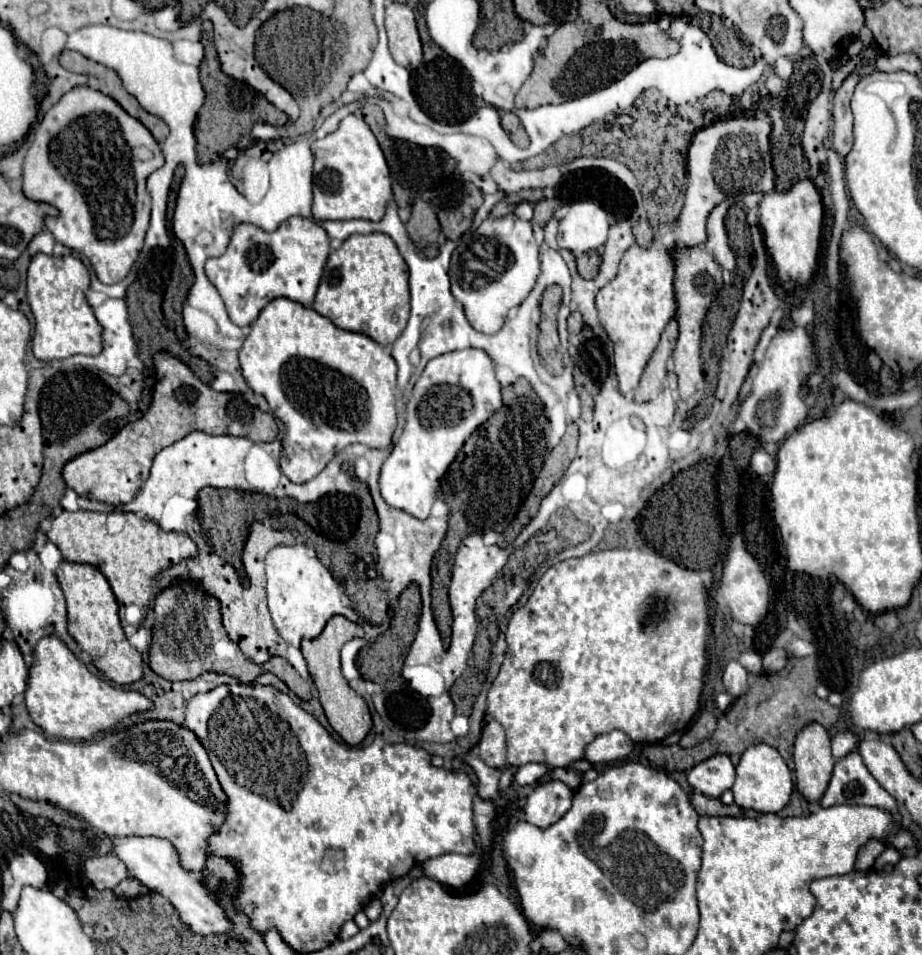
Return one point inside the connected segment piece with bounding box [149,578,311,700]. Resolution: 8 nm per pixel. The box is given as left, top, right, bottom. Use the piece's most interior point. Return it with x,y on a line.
188,636

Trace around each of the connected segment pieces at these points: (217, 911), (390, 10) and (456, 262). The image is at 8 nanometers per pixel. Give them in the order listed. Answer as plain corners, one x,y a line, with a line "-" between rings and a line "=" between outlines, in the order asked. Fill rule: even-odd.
115,838
113,840
113,852
127,864
129,872
149,890
155,890
169,898
169,902
177,908
181,920
195,933
231,934
235,928
235,922
227,918
223,896
231,890
227,882
221,882
217,890
211,890
209,884
203,880
203,874
193,874
189,870
183,870
179,862
179,854
175,854
175,846
171,842
161,838
=
389,2
385,10
385,28
393,60
405,68
417,68
423,60
423,52
413,8
409,4
=
515,214
485,218
469,242
461,242
455,248
449,266
451,292
463,304
469,324
481,334
497,334
501,330
509,310
529,296
537,276
539,244
535,242
531,222
519,220

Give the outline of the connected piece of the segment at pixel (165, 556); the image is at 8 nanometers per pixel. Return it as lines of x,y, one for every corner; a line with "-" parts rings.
63,510
51,522
47,538
61,550
67,562
85,562
99,568
109,580
119,606
137,604
141,608
149,606
151,600
151,582
155,574
169,568
171,564
181,562
187,556
197,554
195,542
183,532
165,532
157,522
141,518
133,512
127,514
125,526
117,534
109,534
105,528
105,512

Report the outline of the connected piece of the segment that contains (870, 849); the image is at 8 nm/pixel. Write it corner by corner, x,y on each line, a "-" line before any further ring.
869,840
869,842
859,850
855,870
869,870
869,868
873,868
873,862
875,862
875,858
877,858
881,852
883,852
883,844
881,844
879,840

